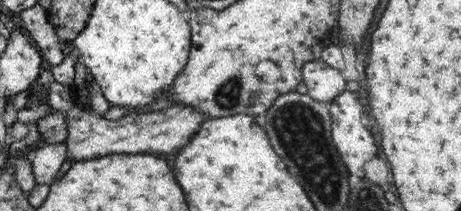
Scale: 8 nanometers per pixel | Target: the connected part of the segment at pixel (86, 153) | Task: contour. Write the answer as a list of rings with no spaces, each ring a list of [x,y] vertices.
[[[57,81],[50,85],[51,92],[48,95],[48,104],[53,110],[65,110],[68,122],[68,136],[66,140],[65,160],[71,164],[87,162],[95,158],[103,158],[109,154],[139,154],[139,152],[151,152],[151,154],[165,154],[184,147],[188,140],[197,132],[201,121],[207,116],[198,110],[188,106],[177,105],[167,107],[146,114],[131,113],[112,120],[106,117],[97,117],[88,109],[80,108],[72,103],[69,97],[69,86]]]

